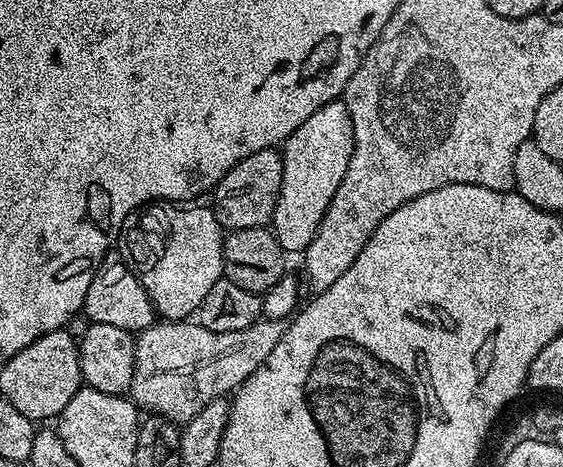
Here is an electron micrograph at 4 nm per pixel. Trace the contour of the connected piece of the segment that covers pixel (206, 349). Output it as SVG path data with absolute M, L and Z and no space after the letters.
M193 320L154 321L136 335L135 372L128 393L150 415L178 424L189 422L207 404L242 386L264 364L285 328L284 321L262 320L251 328L239 328L239 332L211 332Z

